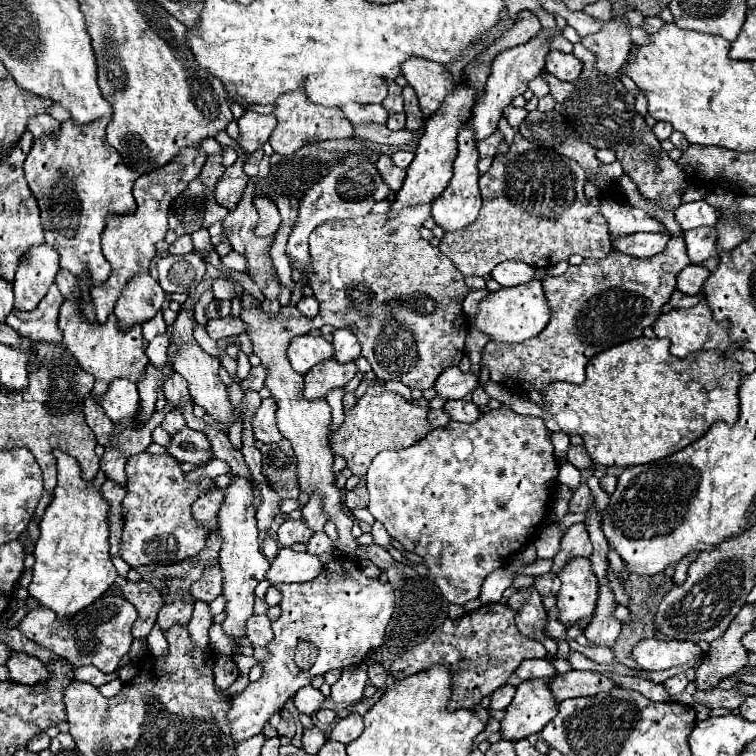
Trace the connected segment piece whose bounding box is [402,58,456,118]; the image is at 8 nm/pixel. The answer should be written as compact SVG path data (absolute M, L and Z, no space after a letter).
M410 58L406 64L402 64L402 74L408 84L416 90L424 118L434 116L440 110L442 100L456 90L452 74L446 66L438 62Z

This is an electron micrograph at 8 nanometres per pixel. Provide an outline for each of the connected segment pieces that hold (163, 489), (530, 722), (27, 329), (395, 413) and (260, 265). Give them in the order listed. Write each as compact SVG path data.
M148 452L142 454L134 454L130 456L128 464L126 464L126 474L128 474L128 494L124 498L124 534L122 534L122 546L120 546L120 556L122 560L132 566L138 568L142 564L176 564L182 562L184 558L192 558L196 556L208 538L208 532L194 520L192 516L192 502L204 494L208 488L214 486L212 478L202 478L198 482L188 482L184 472L180 470L180 463L169 454L152 455Z
M532 678L520 682L502 720L500 734L504 740L516 742L528 738L540 732L558 714L558 702L550 690L550 680L552 678Z
M56 284L50 286L48 294L40 300L40 304L30 310L12 310L6 316L6 324L14 328L20 336L28 336L32 342L54 342L58 344L62 340L62 332L58 328L58 310L62 304L62 294Z
M372 382L368 386L368 394L364 394L350 410L344 410L344 422L338 428L338 432L332 434L332 450L334 454L346 458L346 464L352 470L352 474L364 478L372 458L378 452L408 448L422 440L428 432L432 432L430 424L426 424L426 414L428 408L414 406L400 394L388 392L376 382Z
M248 182L246 186L246 192L240 200L240 206L236 206L234 210L228 212L228 216L224 218L224 234L230 238L232 242L232 250L236 250L238 254L246 256L248 260L248 272L252 272L252 278L256 282L256 286L262 290L262 294L270 300L278 300L280 296L280 282L274 274L274 264L272 264L272 258L270 258L270 244L272 244L272 238L258 238L254 236L254 224L258 222L258 212L256 208L252 206L252 198L254 198L254 184Z

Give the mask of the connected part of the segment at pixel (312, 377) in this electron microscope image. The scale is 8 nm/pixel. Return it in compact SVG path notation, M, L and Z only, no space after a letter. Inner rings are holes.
M324 360L320 364L316 364L316 368L312 368L306 376L304 376L304 396L308 400L316 400L326 396L330 390L346 386L346 382L350 382L356 374L356 364L346 362L340 364L338 360Z

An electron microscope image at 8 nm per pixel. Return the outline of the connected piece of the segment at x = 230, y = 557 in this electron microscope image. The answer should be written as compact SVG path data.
M228 472L232 478L230 484L226 486L226 496L222 502L222 508L218 512L218 534L222 536L222 548L220 548L220 566L224 574L224 592L222 596L226 598L226 620L222 622L226 634L230 634L234 640L238 636L244 636L244 626L246 620L252 616L252 606L254 606L254 588L258 586L260 580L264 580L270 562L266 556L260 552L258 544L258 530L256 530L256 508L254 508L254 492L252 492L252 482L244 476L236 476Z

